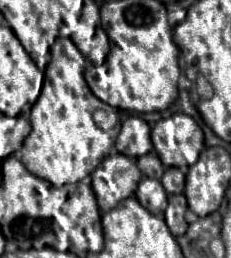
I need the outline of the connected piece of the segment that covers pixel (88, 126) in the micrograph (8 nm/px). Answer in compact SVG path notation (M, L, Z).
M58 38L51 46L51 62L44 70L41 96L30 112L31 134L23 142L21 162L31 174L53 186L73 184L89 176L115 144L113 130L105 132L93 122L93 112L105 108L105 104L85 82L86 65L87 60L70 39Z

